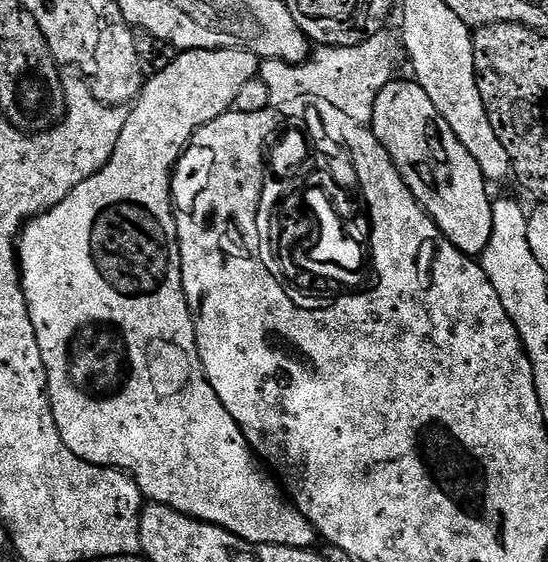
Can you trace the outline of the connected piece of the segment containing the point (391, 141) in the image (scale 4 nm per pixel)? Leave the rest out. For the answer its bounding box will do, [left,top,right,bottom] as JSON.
[370,80,493,256]

